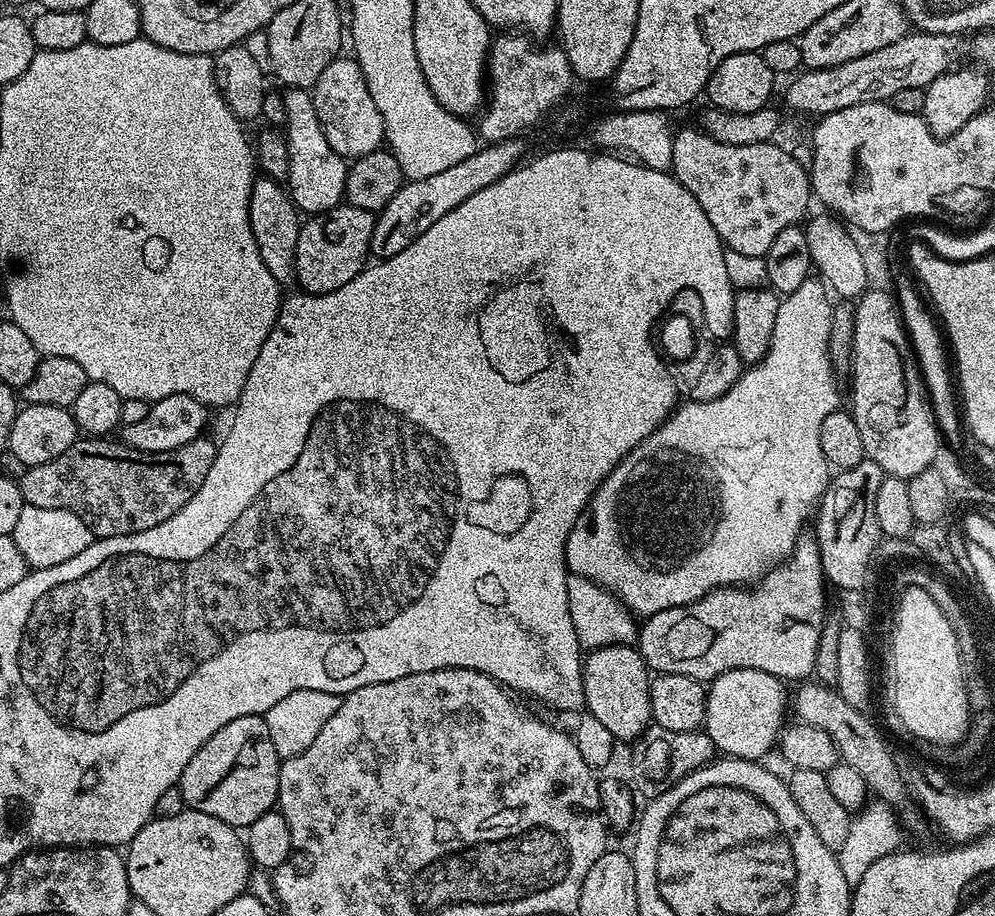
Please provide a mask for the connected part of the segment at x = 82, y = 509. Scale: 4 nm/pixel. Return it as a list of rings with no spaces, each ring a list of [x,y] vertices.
[[[203,435],[178,450],[143,452],[112,438],[77,438],[66,454],[19,473],[22,498],[30,506],[72,511],[96,538],[138,534],[166,522],[198,494],[218,447],[208,439]]]

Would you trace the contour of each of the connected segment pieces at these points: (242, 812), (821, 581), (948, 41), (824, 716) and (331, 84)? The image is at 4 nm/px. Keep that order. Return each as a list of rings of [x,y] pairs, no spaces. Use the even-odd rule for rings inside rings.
[[[263,716],[234,718],[234,722],[226,722],[226,726],[186,762],[178,787],[191,811],[210,814],[210,818],[218,818],[218,822],[247,830],[262,814],[277,807],[281,763],[282,757],[274,750],[274,742],[270,742],[270,730]]]
[[[801,538],[796,541],[795,548],[788,559],[777,564],[775,568],[771,568],[757,583],[751,586],[713,587],[712,592],[706,594],[698,602],[687,604],[686,606],[678,606],[670,610],[662,610],[658,614],[647,617],[638,628],[640,656],[647,662],[649,669],[653,673],[688,675],[690,678],[701,682],[711,682],[716,677],[726,674],[730,670],[742,670],[743,668],[762,670],[766,674],[774,674],[779,680],[785,682],[791,682],[791,680],[796,680],[795,682],[803,681],[814,673],[814,658],[818,654],[818,638],[824,629],[824,621],[826,619],[826,613],[824,613],[824,588],[826,589],[826,577],[824,575],[824,567],[820,561],[820,547],[816,544],[815,539],[808,538],[807,540],[807,538]]]
[[[909,31],[898,38],[898,42],[890,42],[890,46],[862,54],[862,58],[853,58],[851,62],[842,62],[842,66],[801,71],[801,76],[785,90],[784,100],[794,111],[805,112],[811,118],[828,116],[832,112],[841,112],[850,106],[875,100],[891,101],[898,90],[926,89],[930,82],[934,82],[934,78],[953,71],[961,63],[960,55],[964,52],[964,44],[960,40],[963,39],[959,32],[934,34]]]
[[[804,682],[794,692],[794,712],[803,723],[818,726],[818,730],[826,730],[834,744],[843,763],[854,766],[862,778],[866,778],[871,793],[881,801],[893,806],[903,805],[906,800],[906,776],[896,765],[884,736],[864,717],[865,713],[859,708],[850,706],[846,698],[842,698],[835,687],[819,682]],[[812,683],[812,684],[808,684]],[[878,795],[878,796],[876,796]]]
[[[339,56],[322,70],[322,75],[312,89],[312,101],[323,122],[323,133],[334,152],[347,160],[377,151],[384,140],[384,123],[374,98],[369,94],[365,75],[353,57]]]

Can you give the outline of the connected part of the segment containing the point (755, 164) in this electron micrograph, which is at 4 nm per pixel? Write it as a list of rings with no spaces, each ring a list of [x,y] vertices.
[[[696,126],[684,128],[680,133],[677,131],[673,135],[672,144],[671,175],[676,177],[679,184],[686,186],[686,190],[694,194],[698,206],[706,210],[706,218],[710,218],[710,226],[718,230],[725,249],[764,257],[774,243],[774,238],[778,238],[782,230],[795,228],[805,219],[808,196],[810,200],[810,176],[805,165],[796,162],[787,147],[779,148],[779,143],[776,142],[754,146],[726,146],[722,142],[714,142],[714,138],[710,138]]]

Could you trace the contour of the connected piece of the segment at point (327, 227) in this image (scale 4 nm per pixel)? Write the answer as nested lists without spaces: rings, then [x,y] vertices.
[[[347,202],[309,215],[301,223],[298,234],[295,283],[300,283],[305,293],[314,296],[338,290],[338,286],[346,286],[346,282],[364,271],[369,263],[375,225],[376,216],[373,213]]]

